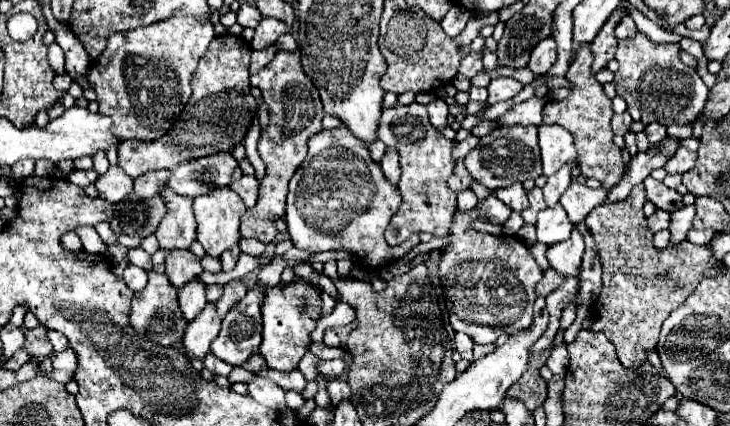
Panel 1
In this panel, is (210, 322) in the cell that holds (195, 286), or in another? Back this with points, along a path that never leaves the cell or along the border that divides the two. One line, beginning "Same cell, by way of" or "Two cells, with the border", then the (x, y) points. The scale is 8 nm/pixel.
Two cells, with the border (188, 321), (193, 320), (208, 303)

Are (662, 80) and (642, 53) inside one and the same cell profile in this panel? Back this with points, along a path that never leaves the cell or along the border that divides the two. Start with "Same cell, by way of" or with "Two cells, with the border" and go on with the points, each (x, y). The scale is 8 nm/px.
Same cell, by way of (653, 68)

